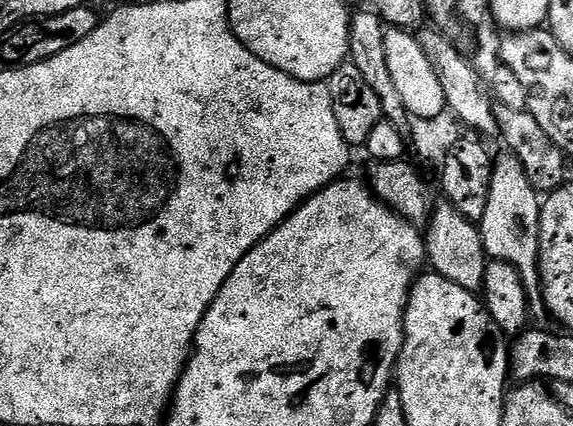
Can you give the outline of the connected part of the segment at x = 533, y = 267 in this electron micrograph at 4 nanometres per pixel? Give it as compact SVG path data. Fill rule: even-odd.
M511 155L497 156L492 167L490 199L486 215L478 222L484 252L491 260L510 263L528 288L529 298L541 296L540 287L540 206L541 194L530 183L522 163Z

